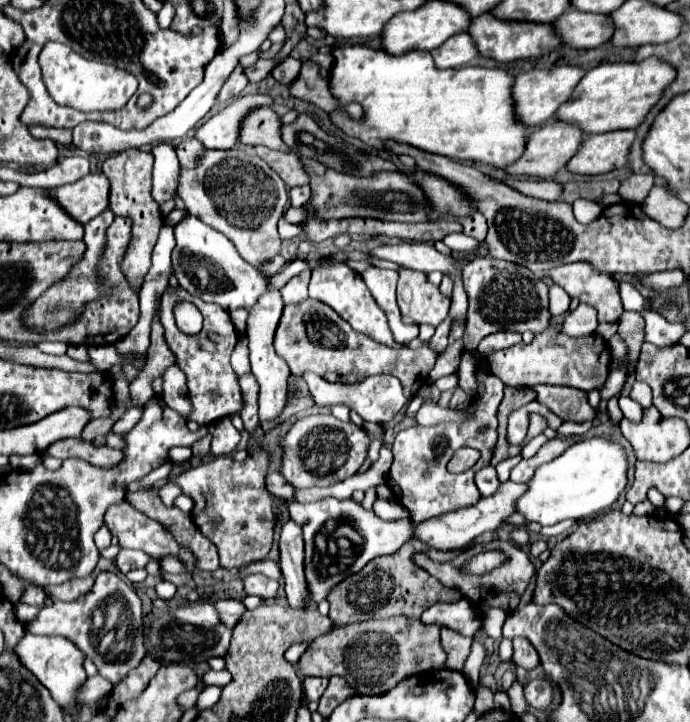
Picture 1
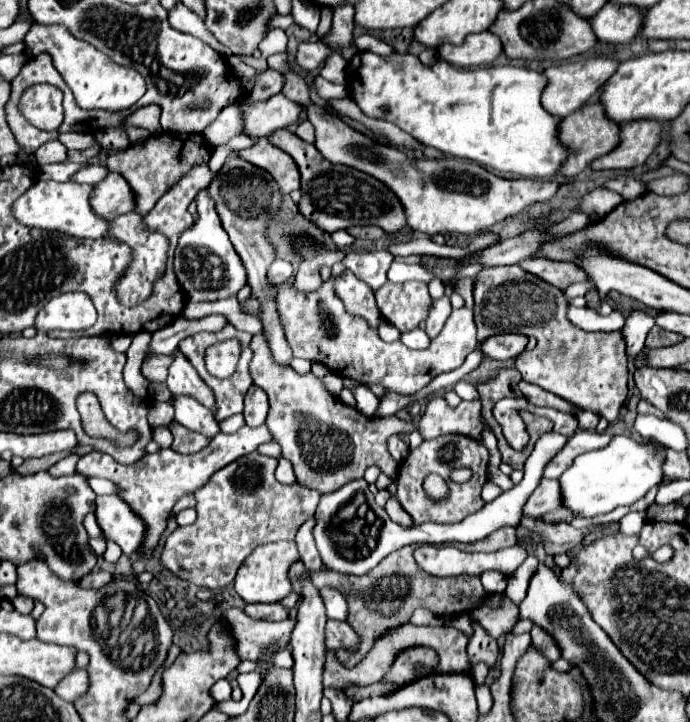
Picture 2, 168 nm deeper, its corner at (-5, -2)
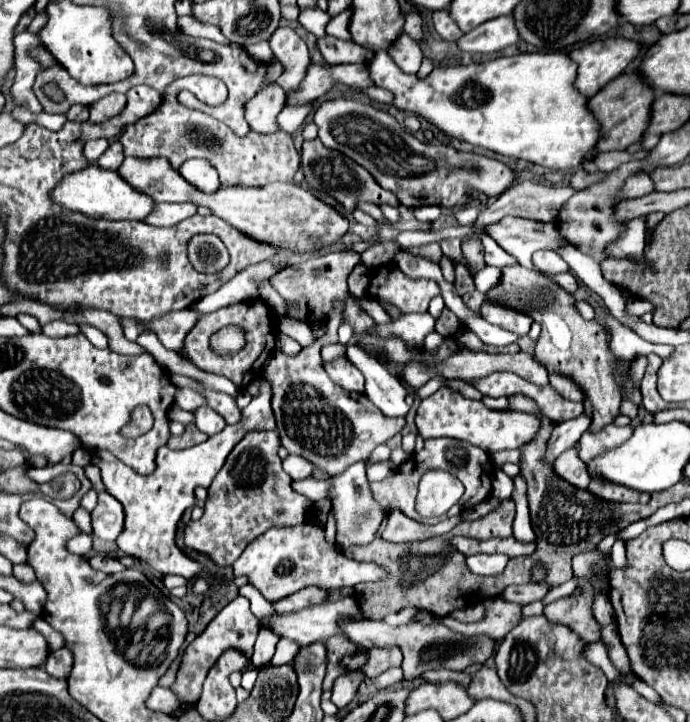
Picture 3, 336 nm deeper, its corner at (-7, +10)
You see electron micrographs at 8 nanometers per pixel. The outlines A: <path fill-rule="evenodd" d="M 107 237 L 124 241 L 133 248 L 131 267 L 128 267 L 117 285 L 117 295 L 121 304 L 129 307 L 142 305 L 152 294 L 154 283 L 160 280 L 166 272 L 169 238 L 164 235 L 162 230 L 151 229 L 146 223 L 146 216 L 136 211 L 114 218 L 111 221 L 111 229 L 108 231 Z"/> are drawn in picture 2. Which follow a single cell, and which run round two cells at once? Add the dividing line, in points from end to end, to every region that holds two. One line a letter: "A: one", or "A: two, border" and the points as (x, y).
A: one

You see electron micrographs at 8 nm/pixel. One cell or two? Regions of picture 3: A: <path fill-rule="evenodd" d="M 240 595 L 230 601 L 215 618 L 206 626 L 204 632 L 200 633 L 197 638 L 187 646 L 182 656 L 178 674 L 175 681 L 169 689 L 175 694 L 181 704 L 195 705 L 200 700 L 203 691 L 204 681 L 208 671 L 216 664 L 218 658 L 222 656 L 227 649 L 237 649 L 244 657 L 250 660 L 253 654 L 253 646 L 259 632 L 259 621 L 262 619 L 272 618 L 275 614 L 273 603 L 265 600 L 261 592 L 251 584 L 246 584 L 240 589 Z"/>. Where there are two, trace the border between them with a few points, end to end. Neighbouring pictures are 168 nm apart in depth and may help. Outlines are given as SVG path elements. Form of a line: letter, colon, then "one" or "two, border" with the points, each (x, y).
A: two, border (240, 595), (243, 595), (249, 601), (250, 610), (258, 621)

